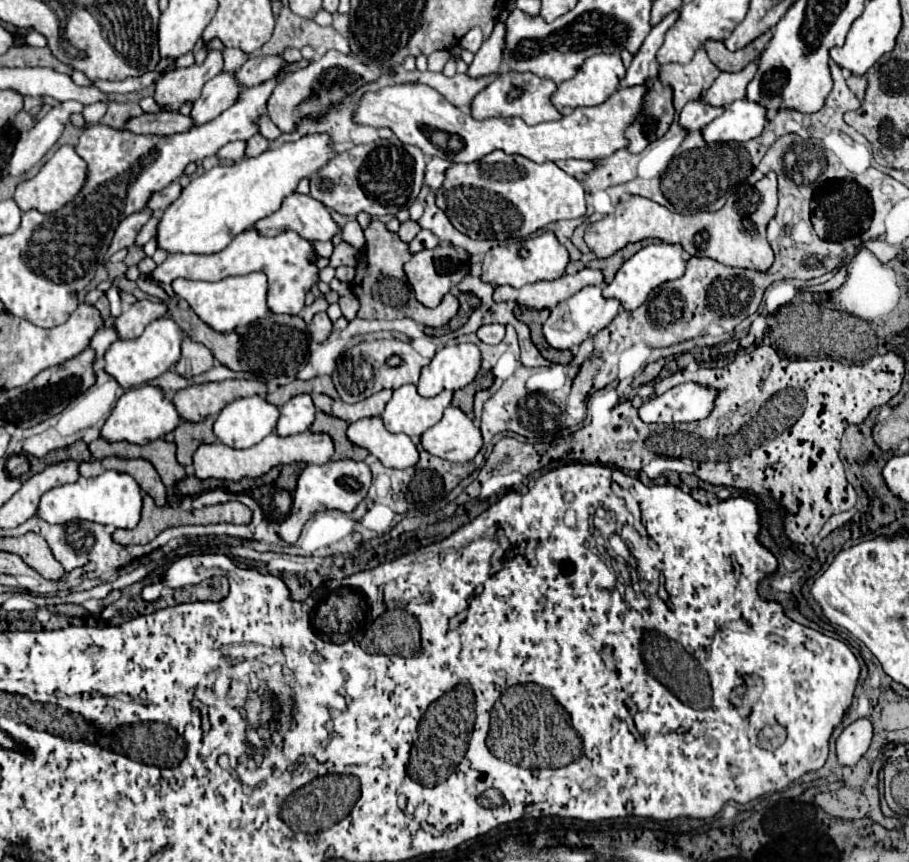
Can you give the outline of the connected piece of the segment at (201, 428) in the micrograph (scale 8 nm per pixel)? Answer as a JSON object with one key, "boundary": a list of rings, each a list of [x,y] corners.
{"boundary":[[[206,417],[200,423],[182,421],[174,429],[174,441],[178,445],[178,463],[192,469],[192,455],[202,443],[216,443],[218,437],[212,433],[214,417]]]}

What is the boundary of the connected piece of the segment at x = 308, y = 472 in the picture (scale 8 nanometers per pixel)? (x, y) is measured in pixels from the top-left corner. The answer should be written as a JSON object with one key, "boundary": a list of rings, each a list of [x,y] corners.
{"boundary":[[[340,459],[340,461],[328,461],[324,465],[306,465],[306,469],[298,477],[298,485],[292,495],[294,497],[292,513],[280,525],[280,533],[278,533],[280,539],[290,545],[296,543],[300,537],[300,529],[316,511],[322,509],[340,509],[344,513],[354,511],[354,507],[366,497],[370,483],[372,483],[372,475],[364,461]]]}

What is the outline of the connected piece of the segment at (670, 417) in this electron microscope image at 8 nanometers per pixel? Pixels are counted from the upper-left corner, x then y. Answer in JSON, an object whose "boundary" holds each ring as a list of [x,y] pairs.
{"boundary":[[[680,383],[668,389],[664,395],[640,407],[640,419],[644,423],[682,423],[706,419],[716,403],[718,389],[702,383]]]}

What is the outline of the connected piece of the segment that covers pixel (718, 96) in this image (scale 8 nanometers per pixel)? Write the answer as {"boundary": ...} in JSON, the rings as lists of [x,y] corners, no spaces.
{"boundary":[[[758,59],[750,61],[738,73],[720,73],[716,83],[704,95],[704,101],[708,101],[714,107],[720,107],[720,105],[730,105],[736,99],[744,99],[746,85],[752,81],[756,69],[758,69]]]}

